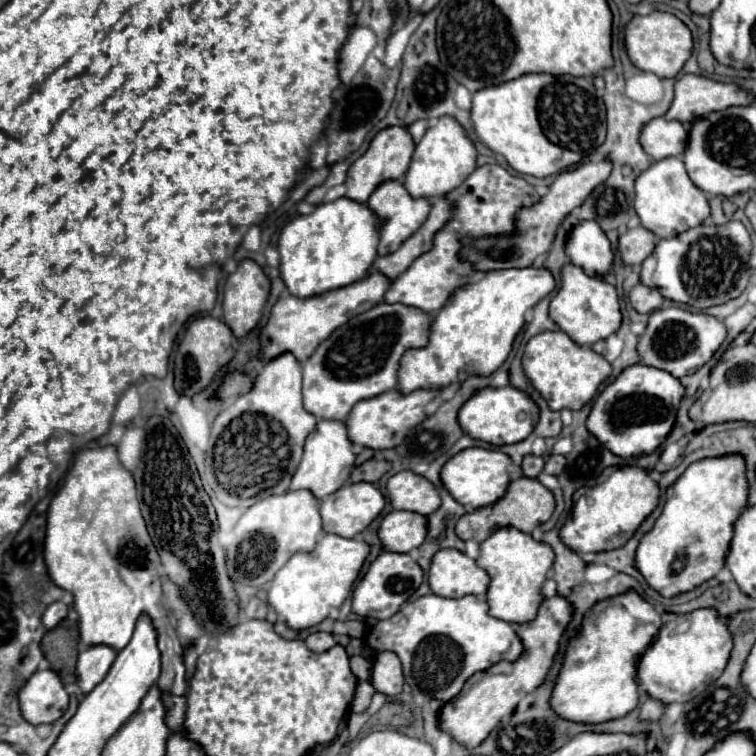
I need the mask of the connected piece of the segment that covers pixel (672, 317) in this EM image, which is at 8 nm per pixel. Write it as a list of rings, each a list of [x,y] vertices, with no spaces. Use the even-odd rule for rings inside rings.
[[[678,306],[658,308],[650,314],[648,326],[638,340],[638,354],[642,364],[666,370],[674,378],[682,378],[686,374],[694,374],[696,370],[700,370],[720,348],[724,338],[726,338],[726,326],[722,324],[722,320],[714,316],[688,312]]]

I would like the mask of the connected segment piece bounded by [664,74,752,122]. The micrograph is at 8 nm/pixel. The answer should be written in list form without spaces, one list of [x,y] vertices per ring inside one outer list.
[[[684,74],[674,84],[674,100],[664,118],[692,122],[696,116],[704,116],[704,112],[724,110],[732,104],[748,104],[748,100],[752,100],[752,96],[736,84],[722,84],[704,76]]]

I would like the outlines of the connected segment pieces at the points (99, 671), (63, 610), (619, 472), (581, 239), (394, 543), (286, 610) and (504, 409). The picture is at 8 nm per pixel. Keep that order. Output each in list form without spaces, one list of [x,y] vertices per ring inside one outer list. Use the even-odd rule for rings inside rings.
[[[92,646],[80,652],[78,664],[76,664],[76,684],[82,694],[92,692],[94,686],[104,680],[114,658],[116,658],[116,652],[108,646]]]
[[[54,602],[46,608],[46,612],[42,614],[42,624],[46,630],[52,630],[60,620],[64,620],[68,614],[68,606],[64,602]]]
[[[620,466],[620,468],[606,468],[594,482],[594,486],[584,486],[574,492],[574,508],[570,510],[564,526],[560,528],[560,540],[574,552],[606,552],[620,548],[632,538],[634,530],[642,524],[642,520],[658,506],[660,490],[658,484],[648,476],[646,470],[636,468],[636,466]]]
[[[582,220],[570,230],[564,252],[570,262],[588,276],[602,276],[612,270],[612,246],[602,228],[592,224],[592,220]]]
[[[392,510],[382,518],[378,538],[388,552],[410,552],[424,542],[426,526],[426,518],[420,514]]]
[[[324,534],[312,552],[298,552],[274,576],[268,586],[268,604],[292,630],[306,630],[328,618],[332,608],[340,608],[352,592],[352,584],[370,552],[370,546],[360,540],[348,540],[336,534]]]
[[[512,386],[482,388],[468,402],[464,402],[464,406],[458,412],[458,424],[462,432],[492,446],[522,442],[524,438],[530,436],[536,422],[538,422],[538,406],[524,392],[516,392],[516,388]]]

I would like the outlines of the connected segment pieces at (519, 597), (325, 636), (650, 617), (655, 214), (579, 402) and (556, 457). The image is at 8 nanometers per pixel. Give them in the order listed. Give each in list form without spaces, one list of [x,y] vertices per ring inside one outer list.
[[[512,526],[494,530],[480,544],[480,556],[476,560],[476,564],[484,568],[490,576],[490,584],[486,590],[486,600],[490,606],[488,614],[512,624],[532,620],[532,616],[536,616],[536,608],[544,600],[540,590],[548,578],[552,562],[554,562],[552,548],[544,542],[536,542],[530,534],[524,534]]]
[[[316,632],[316,634],[310,634],[306,638],[306,646],[312,650],[312,652],[326,652],[330,648],[336,646],[336,640],[332,634],[328,632]]]
[[[636,592],[594,604],[582,618],[580,632],[566,644],[562,668],[550,696],[552,712],[580,724],[600,724],[632,712],[638,706],[636,664],[660,626],[660,614]]]
[[[664,158],[652,162],[644,172],[640,172],[634,180],[634,210],[640,218],[640,224],[654,232],[658,238],[678,236],[694,226],[700,226],[710,216],[708,198],[700,188],[688,180],[684,162],[680,158]]]
[[[562,330],[532,336],[522,356],[524,376],[530,380],[532,388],[542,394],[550,410],[580,410],[586,402],[594,398],[598,386],[610,376],[610,370],[610,362],[604,356],[596,354],[590,346],[580,346],[572,342]]]
[[[550,454],[548,460],[546,460],[546,466],[544,466],[544,472],[558,476],[558,474],[562,474],[564,464],[566,464],[566,458],[564,458],[564,456],[560,456],[560,454]]]

